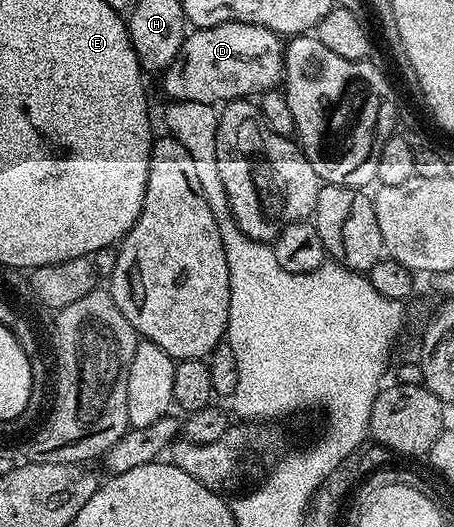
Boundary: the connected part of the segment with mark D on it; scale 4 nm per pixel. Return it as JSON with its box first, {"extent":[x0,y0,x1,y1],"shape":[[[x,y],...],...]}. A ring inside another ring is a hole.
{"extent":[163,22,285,104],"shape":[[[223,22],[193,29],[185,37],[180,55],[163,71],[165,99],[227,104],[267,94],[281,85],[285,45],[281,35],[258,24]]]}

